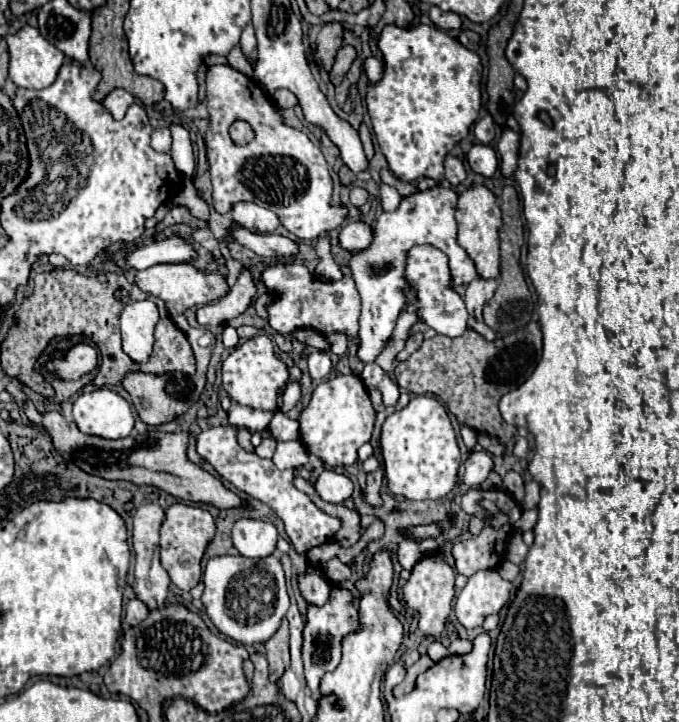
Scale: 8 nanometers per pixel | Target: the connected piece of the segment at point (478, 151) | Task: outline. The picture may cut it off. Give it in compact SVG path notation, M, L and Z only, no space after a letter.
M475 144L467 154L467 162L473 172L483 174L483 176L493 176L499 164L495 150L485 144Z

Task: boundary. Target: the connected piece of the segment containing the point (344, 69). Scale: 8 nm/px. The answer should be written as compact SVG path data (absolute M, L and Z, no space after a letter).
M343 46L343 48L337 52L335 64L333 64L331 72L329 72L329 80L331 80L333 84L339 84L339 82L343 80L343 76L345 76L345 74L349 72L349 68L351 68L355 56L357 56L357 50L355 50L353 46Z

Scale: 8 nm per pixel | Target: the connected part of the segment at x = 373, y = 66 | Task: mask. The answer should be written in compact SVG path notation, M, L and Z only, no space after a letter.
M371 56L371 58L365 60L365 70L367 70L369 84L377 84L383 78L383 64L375 56Z

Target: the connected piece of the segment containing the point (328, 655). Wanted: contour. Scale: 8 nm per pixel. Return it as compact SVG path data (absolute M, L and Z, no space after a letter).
M339 586L331 588L331 598L325 606L309 606L307 608L307 624L303 630L303 666L305 666L305 678L313 692L313 698L319 700L319 682L325 672L331 672L341 662L341 640L349 632L355 632L359 628L357 622L357 606L351 604L353 596L349 590L343 590Z

